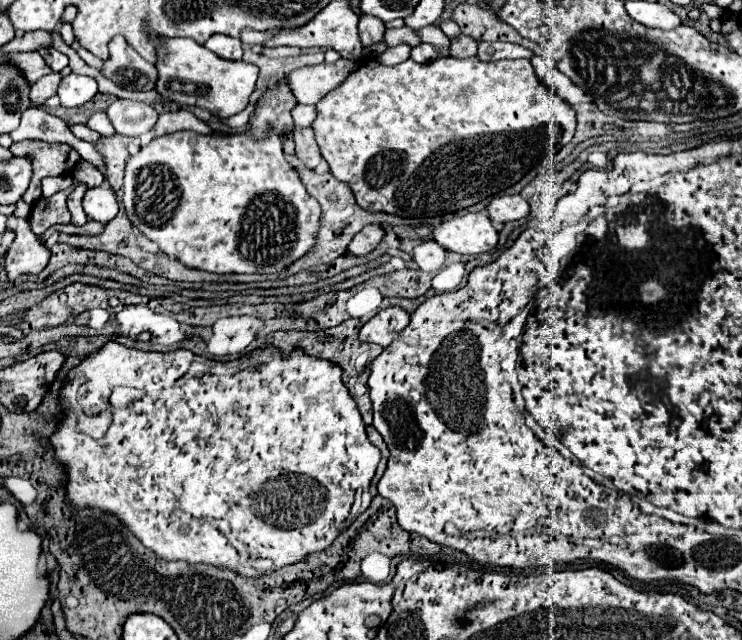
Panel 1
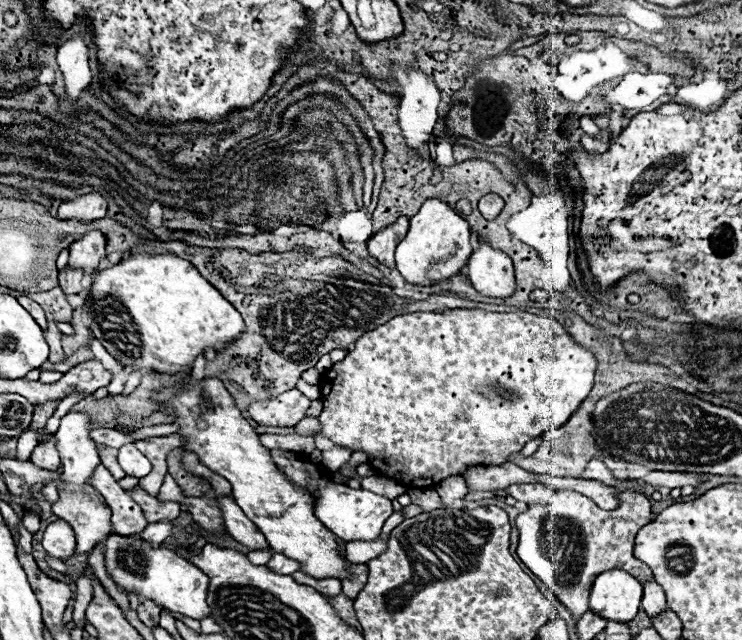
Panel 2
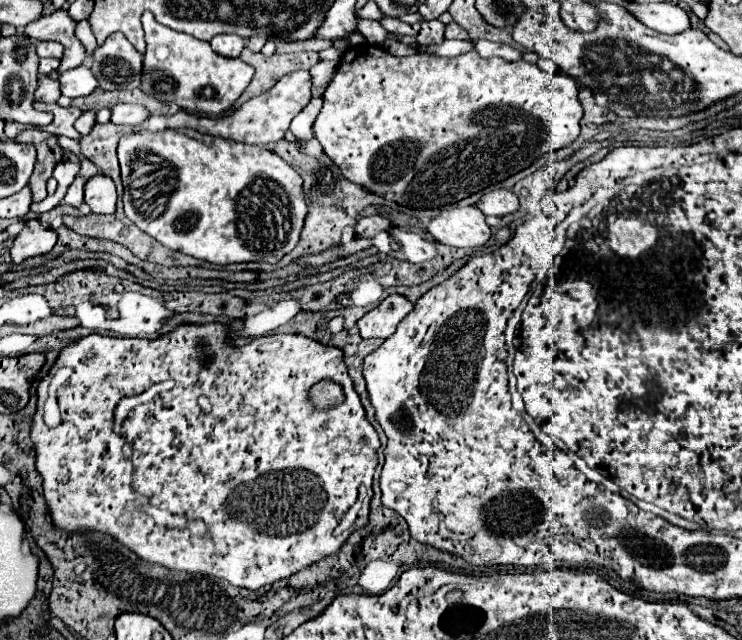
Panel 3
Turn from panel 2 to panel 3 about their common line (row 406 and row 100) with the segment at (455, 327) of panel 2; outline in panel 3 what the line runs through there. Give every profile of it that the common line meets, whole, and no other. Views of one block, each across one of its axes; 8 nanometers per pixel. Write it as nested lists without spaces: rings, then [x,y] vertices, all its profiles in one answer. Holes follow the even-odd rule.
[[[360,44],[352,46],[350,50],[344,52],[338,70],[328,84],[324,96],[324,108],[320,110],[312,130],[318,142],[322,144],[322,150],[330,156],[330,160],[342,170],[342,176],[368,192],[382,196],[386,200],[392,200],[400,206],[406,208],[442,208],[448,204],[456,204],[462,198],[468,198],[480,190],[486,190],[490,186],[500,184],[502,180],[510,178],[512,174],[528,168],[540,154],[548,154],[554,150],[560,150],[568,144],[572,144],[578,134],[580,134],[580,118],[582,118],[582,106],[578,102],[578,84],[574,78],[568,74],[556,74],[548,76],[544,70],[540,70],[536,64],[528,64],[524,60],[518,62],[508,62],[500,58],[482,58],[474,50],[454,56],[454,58],[440,58],[440,56],[428,56],[428,54],[414,54],[414,56],[392,56],[380,46],[370,46],[370,44]]]

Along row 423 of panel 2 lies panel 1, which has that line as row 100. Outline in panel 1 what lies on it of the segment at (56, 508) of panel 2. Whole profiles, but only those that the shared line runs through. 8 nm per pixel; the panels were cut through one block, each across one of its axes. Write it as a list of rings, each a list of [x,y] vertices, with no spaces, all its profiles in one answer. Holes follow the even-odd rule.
[[[74,72],[64,76],[58,86],[58,96],[62,106],[82,106],[90,102],[96,96],[96,92],[98,92],[98,84],[94,78]]]

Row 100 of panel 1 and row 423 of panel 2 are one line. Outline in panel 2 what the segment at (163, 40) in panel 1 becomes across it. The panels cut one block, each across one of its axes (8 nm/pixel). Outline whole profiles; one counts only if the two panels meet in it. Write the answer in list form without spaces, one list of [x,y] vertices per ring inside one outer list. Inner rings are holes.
[[[208,378],[200,384],[190,382],[186,390],[180,388],[182,386],[176,390],[162,390],[154,396],[154,400],[162,402],[162,408],[172,408],[178,412],[178,420],[174,424],[180,426],[178,434],[188,436],[184,448],[196,452],[204,466],[232,484],[236,504],[260,528],[270,548],[298,560],[302,564],[300,570],[312,578],[352,578],[348,570],[350,562],[340,554],[336,536],[316,520],[312,512],[312,498],[302,488],[290,484],[284,474],[276,470],[268,448],[258,442],[258,434],[246,418],[242,418],[242,412],[236,408],[232,396],[220,380]]]

